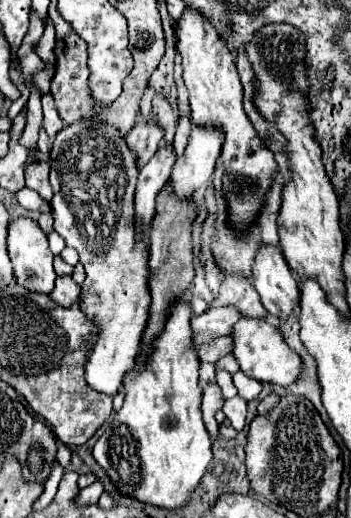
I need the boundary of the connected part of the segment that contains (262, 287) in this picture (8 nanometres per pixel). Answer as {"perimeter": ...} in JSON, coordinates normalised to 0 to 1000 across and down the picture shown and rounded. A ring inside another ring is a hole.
{"perimeter":[[[744,471],[721,502],[721,548],[772,610],[818,614],[846,598],[846,541],[789,475]]]}

